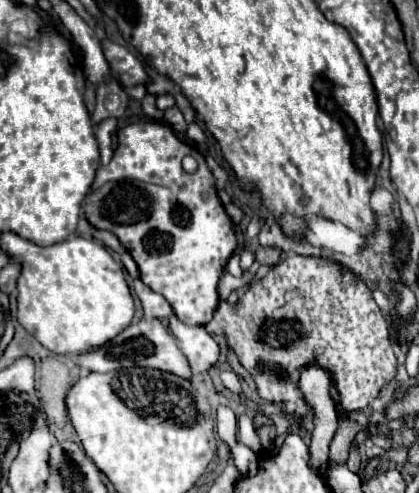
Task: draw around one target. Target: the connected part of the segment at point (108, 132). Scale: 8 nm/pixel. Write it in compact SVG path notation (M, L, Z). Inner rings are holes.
M104 119L96 129L96 141L100 147L100 161L102 165L108 165L112 159L112 131L116 129L116 119Z

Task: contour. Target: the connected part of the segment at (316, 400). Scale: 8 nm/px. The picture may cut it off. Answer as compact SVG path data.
M306 367L300 377L300 389L314 411L310 467L322 473L328 465L328 445L338 429L338 415L330 397L330 377L320 367Z

